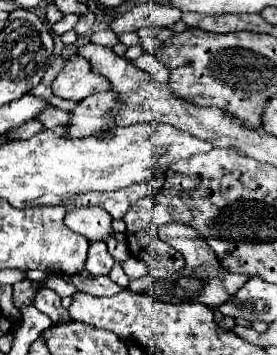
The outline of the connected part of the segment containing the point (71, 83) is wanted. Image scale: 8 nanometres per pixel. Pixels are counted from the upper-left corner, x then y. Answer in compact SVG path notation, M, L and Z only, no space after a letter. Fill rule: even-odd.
M77 54L67 60L65 68L53 80L53 94L75 102L103 90L109 90L109 80L105 80L105 76L97 76L89 60Z

